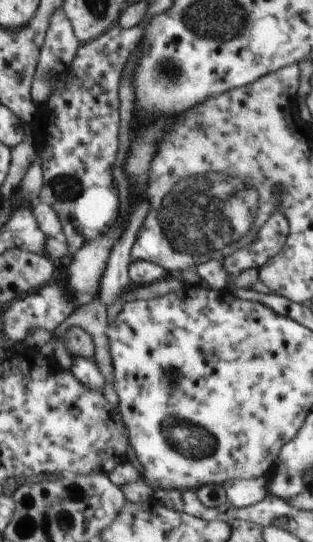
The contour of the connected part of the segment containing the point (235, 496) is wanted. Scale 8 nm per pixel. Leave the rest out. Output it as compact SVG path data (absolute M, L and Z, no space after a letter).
M263 476L252 479L237 479L227 481L223 486L226 488L230 503L237 508L245 508L262 501L268 493L268 480Z

